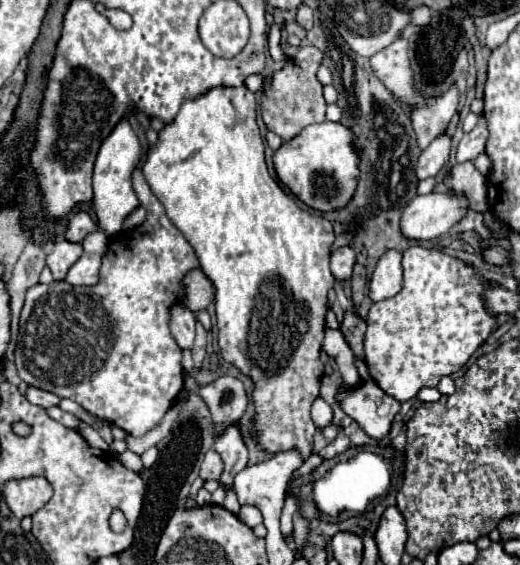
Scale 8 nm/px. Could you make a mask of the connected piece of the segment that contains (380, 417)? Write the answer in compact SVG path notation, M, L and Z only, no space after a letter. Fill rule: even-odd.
M362 379L358 385L340 385L336 401L370 437L382 439L400 411L400 403L390 399L372 379Z

